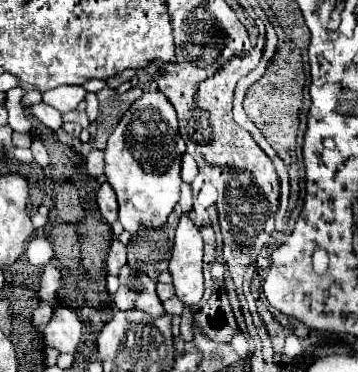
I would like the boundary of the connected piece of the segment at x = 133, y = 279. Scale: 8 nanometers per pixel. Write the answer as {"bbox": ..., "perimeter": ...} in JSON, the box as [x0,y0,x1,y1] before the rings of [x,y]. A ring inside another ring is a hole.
{"bbox":[112,264,164,316],"perimeter":[[[124,264],[120,268],[118,280],[120,280],[120,288],[112,296],[114,306],[118,310],[136,308],[136,310],[142,310],[150,316],[162,316],[164,314],[162,302],[156,294],[156,282],[150,280],[146,272],[134,270],[128,264]]]}

